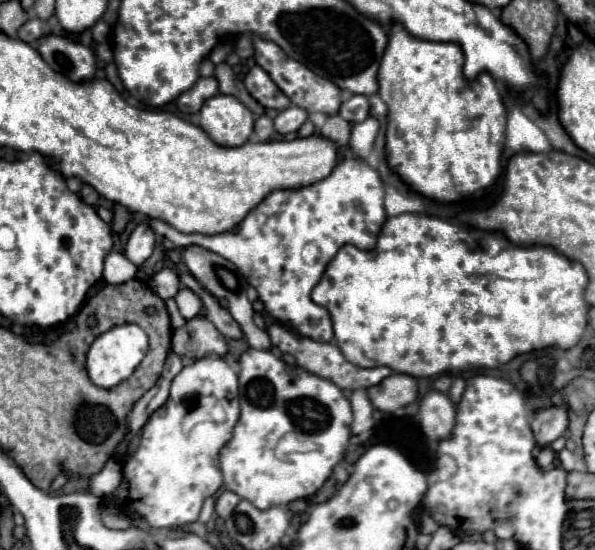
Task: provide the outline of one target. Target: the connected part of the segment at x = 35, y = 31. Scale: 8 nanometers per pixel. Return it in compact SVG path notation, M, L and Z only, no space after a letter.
M36 16L30 18L26 24L22 24L22 28L18 30L18 38L28 42L28 44L34 44L40 36L42 36L42 20L38 20Z

